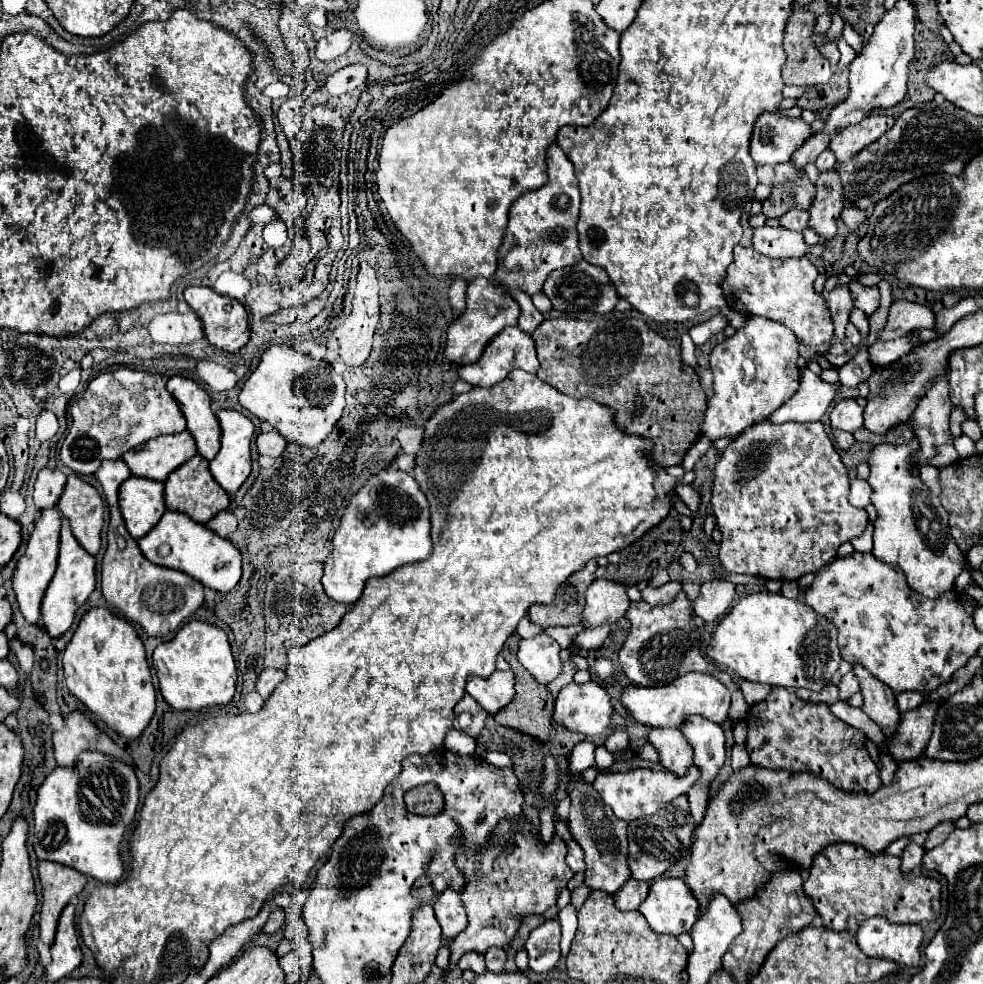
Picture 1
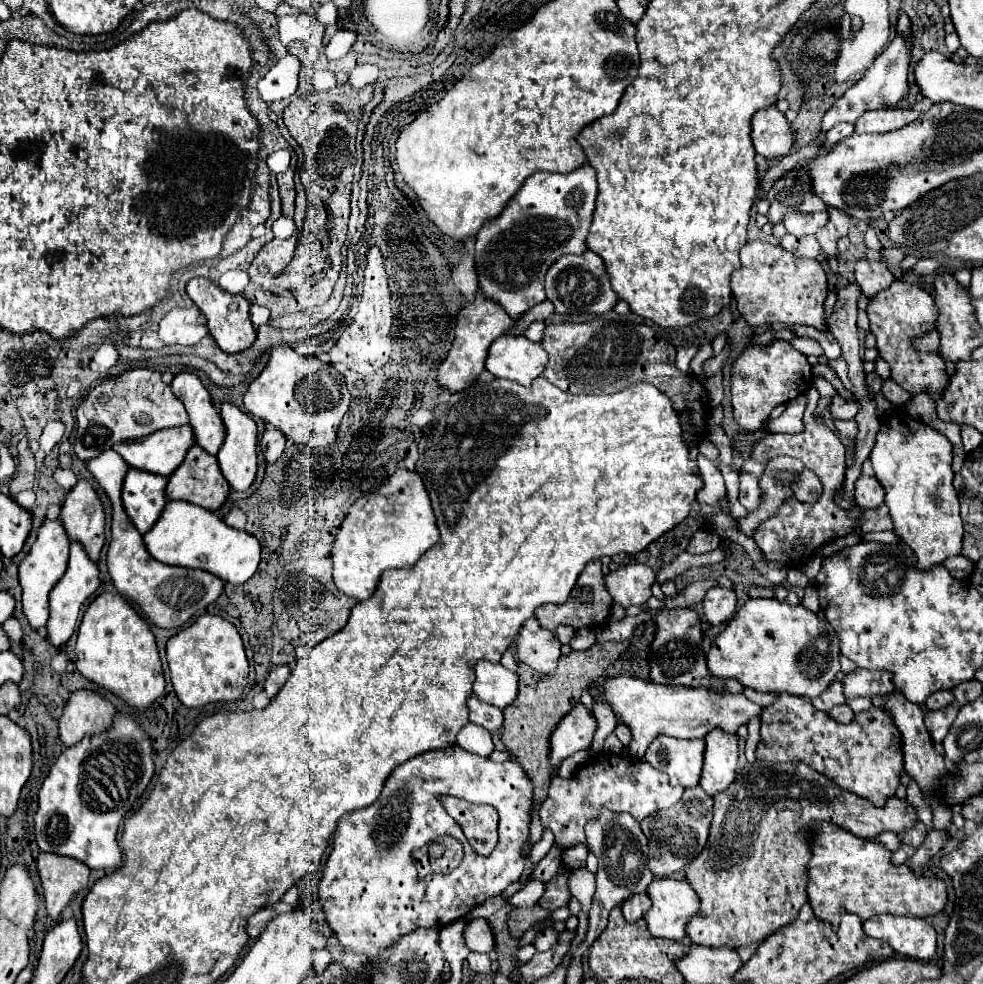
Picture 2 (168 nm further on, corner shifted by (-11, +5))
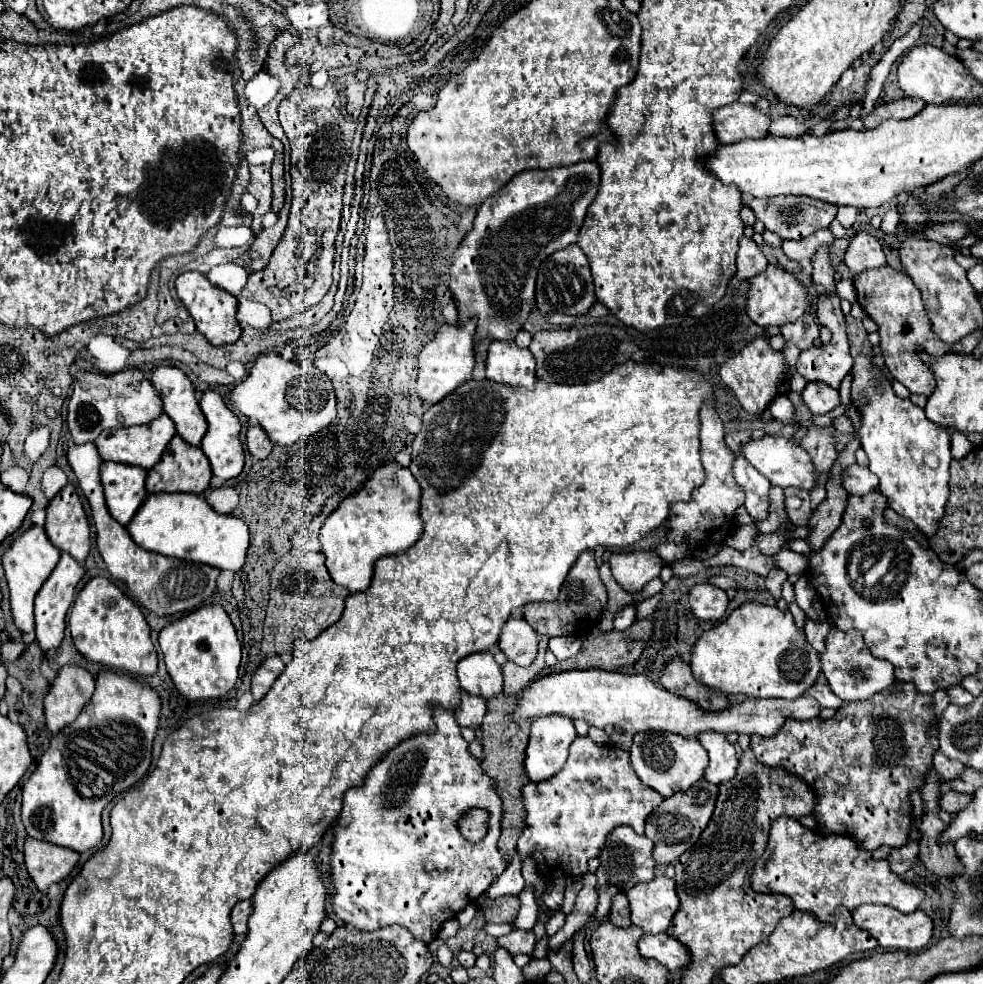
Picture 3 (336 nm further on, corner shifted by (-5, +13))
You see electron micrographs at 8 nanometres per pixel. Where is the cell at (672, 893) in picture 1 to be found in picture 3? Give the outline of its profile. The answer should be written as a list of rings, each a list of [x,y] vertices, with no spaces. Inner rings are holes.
[[[658,875],[652,881],[634,885],[626,895],[630,901],[630,919],[634,925],[642,927],[648,935],[666,933],[674,913],[678,911],[674,879]]]

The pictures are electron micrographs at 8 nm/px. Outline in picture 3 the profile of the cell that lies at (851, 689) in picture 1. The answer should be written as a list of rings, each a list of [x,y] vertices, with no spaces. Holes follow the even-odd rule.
[[[832,627],[826,637],[826,653],[820,655],[820,661],[822,661],[822,673],[826,675],[830,689],[842,701],[864,701],[870,699],[874,693],[892,689],[896,683],[894,665],[890,665],[886,659],[874,657],[864,645],[862,635],[858,631],[844,633],[838,627]]]

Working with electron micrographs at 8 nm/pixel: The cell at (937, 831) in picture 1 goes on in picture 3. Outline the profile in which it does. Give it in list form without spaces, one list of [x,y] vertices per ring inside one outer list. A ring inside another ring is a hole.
[[[908,841],[906,845],[892,849],[888,861],[896,875],[904,875],[918,861],[918,841]]]

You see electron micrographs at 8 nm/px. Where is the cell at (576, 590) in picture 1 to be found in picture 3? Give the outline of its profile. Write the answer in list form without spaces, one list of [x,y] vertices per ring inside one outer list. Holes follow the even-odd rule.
[[[584,551],[574,567],[570,569],[562,589],[560,589],[560,597],[554,603],[528,603],[524,605],[522,613],[524,619],[530,623],[530,627],[542,635],[548,637],[556,637],[556,635],[578,635],[580,627],[582,633],[586,635],[590,629],[594,629],[598,625],[600,613],[604,609],[608,601],[608,593],[604,583],[598,577],[598,567],[594,561],[594,551]]]

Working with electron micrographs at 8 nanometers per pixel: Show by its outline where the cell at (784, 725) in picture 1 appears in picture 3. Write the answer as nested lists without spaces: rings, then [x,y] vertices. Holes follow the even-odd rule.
[[[910,683],[902,689],[880,693],[880,713],[864,717],[846,717],[834,715],[830,719],[814,717],[810,721],[786,721],[782,729],[774,737],[758,737],[750,739],[750,749],[756,759],[764,765],[780,765],[786,771],[798,775],[808,785],[812,785],[818,805],[814,809],[814,817],[822,825],[822,833],[848,833],[858,839],[864,849],[874,851],[880,845],[898,847],[908,841],[910,831],[910,799],[908,795],[922,785],[924,773],[932,765],[934,749],[926,739],[928,727],[934,723],[932,695],[918,693]]]

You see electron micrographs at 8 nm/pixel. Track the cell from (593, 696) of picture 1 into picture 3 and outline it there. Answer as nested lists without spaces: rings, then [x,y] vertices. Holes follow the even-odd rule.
[[[538,717],[532,723],[530,743],[526,749],[526,773],[530,781],[544,781],[558,773],[566,759],[568,747],[578,737],[574,721],[568,717]]]

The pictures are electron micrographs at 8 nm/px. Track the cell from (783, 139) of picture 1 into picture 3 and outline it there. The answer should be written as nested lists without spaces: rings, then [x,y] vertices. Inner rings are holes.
[[[732,103],[714,111],[714,131],[722,145],[732,145],[744,139],[762,139],[768,135],[772,119],[754,103]]]

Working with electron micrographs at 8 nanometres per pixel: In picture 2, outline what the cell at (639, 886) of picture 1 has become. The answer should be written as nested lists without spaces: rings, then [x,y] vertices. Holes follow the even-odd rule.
[[[640,893],[640,895],[636,895],[636,897],[630,897],[628,901],[624,901],[622,903],[622,915],[624,915],[624,919],[626,921],[638,921],[638,919],[642,919],[642,915],[650,909],[650,901],[648,901],[648,895],[646,893]]]

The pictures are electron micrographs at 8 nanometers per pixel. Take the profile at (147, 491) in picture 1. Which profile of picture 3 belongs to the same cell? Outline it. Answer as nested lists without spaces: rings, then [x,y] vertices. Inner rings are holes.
[[[102,463],[100,477],[104,485],[106,505],[110,509],[110,515],[120,525],[128,525],[148,497],[146,473],[146,469],[138,469],[134,465]]]

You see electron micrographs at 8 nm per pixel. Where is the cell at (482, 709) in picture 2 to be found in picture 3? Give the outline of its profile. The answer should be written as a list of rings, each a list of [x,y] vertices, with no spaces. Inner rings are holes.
[[[462,693],[462,705],[460,705],[460,709],[454,711],[458,725],[478,729],[482,725],[484,715],[486,715],[486,699]]]

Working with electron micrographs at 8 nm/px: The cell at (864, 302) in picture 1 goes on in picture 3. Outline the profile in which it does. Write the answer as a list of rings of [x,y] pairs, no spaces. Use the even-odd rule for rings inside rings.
[[[860,231],[850,239],[850,247],[846,251],[846,267],[854,275],[884,265],[886,265],[886,257],[876,237],[868,235],[866,231]]]

